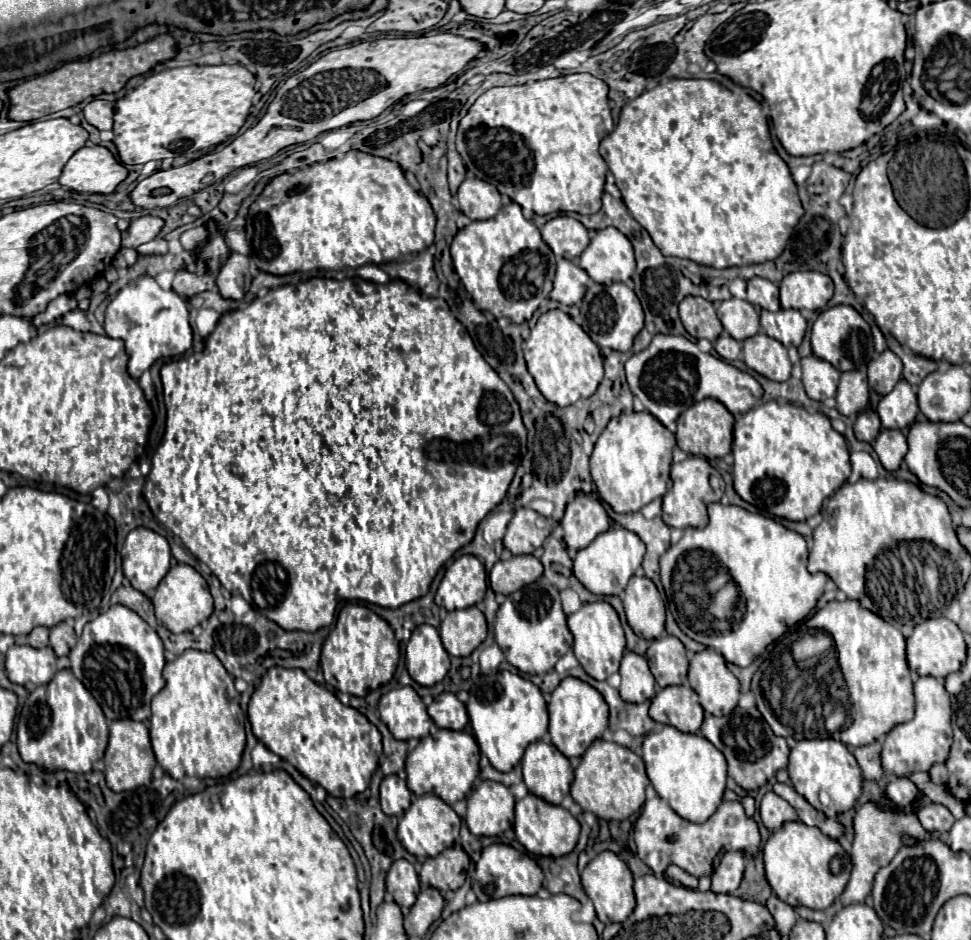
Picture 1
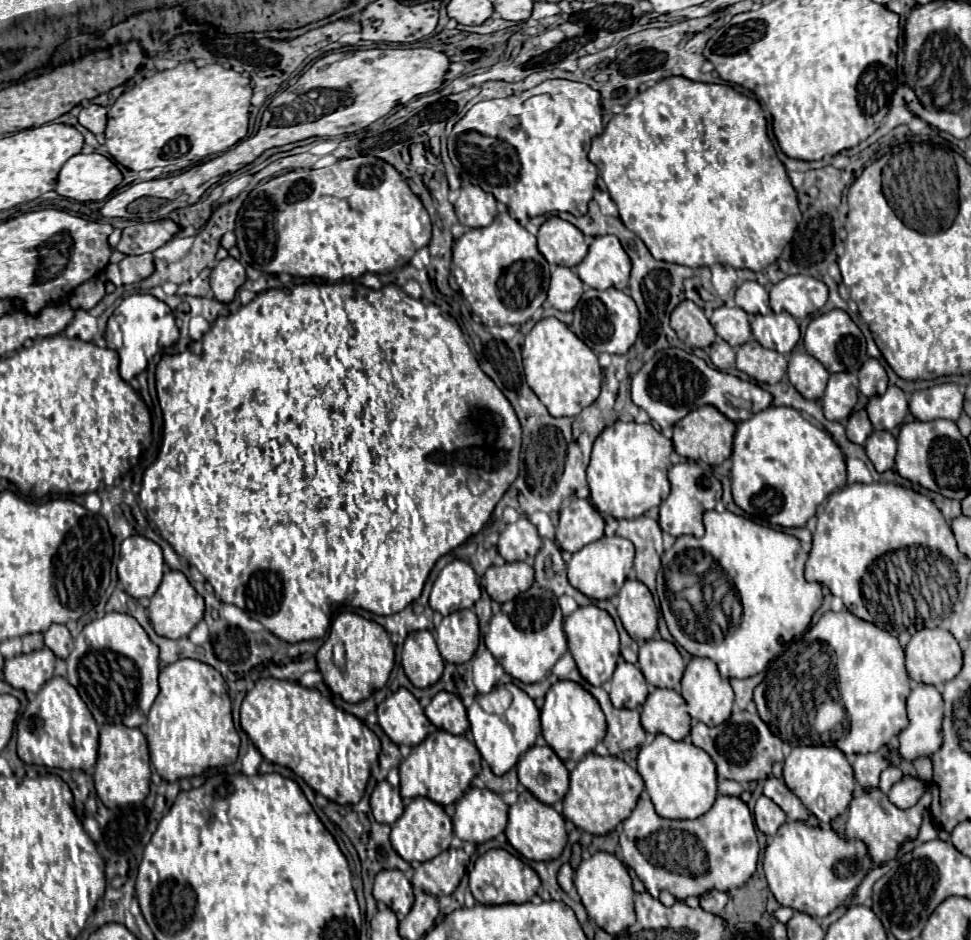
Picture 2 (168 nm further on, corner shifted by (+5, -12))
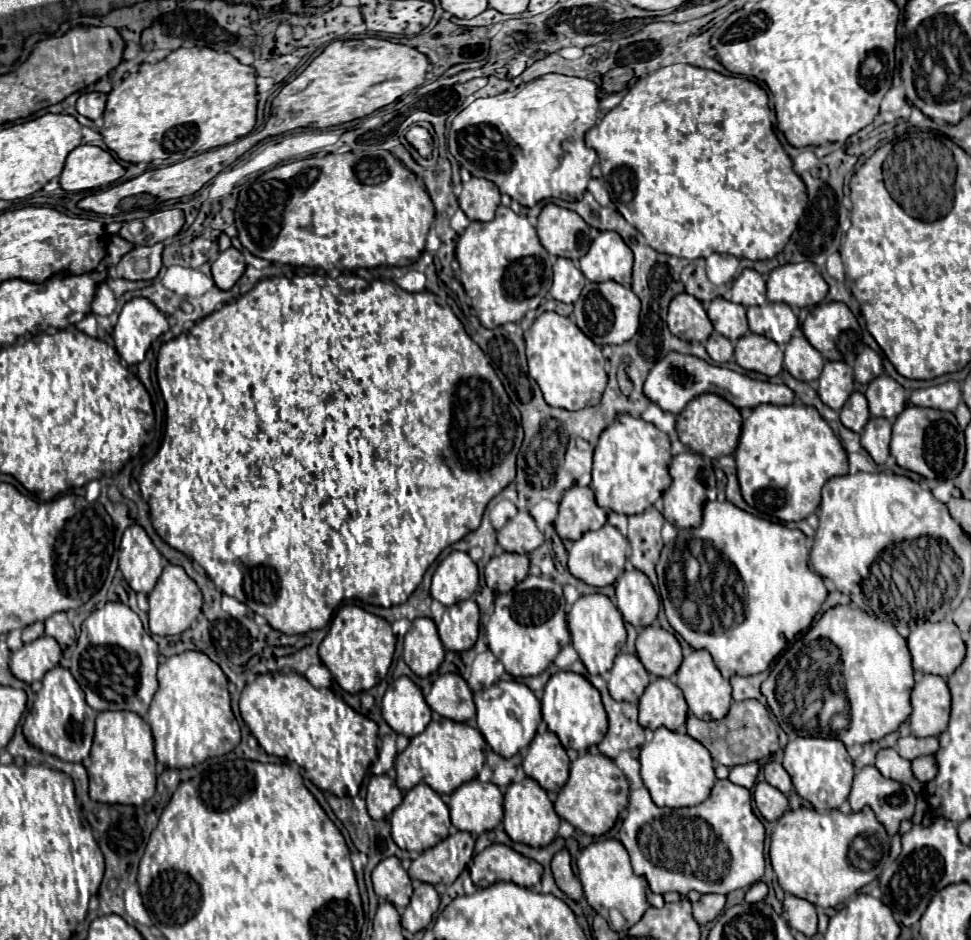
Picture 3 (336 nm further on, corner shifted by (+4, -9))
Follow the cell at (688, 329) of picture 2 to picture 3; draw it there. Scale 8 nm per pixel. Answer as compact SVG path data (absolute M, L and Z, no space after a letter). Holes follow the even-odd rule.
M680 293L672 299L668 309L668 329L684 341L700 343L714 331L702 303L688 293Z

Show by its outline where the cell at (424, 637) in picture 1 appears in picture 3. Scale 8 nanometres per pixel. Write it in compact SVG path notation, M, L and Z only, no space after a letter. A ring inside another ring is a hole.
M428 617L412 621L410 631L404 637L404 661L418 675L428 677L438 671L444 661L444 647L436 631L436 623Z

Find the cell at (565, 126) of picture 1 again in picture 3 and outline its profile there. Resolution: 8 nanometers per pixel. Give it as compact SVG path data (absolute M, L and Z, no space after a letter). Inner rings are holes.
M550 73L538 77L536 81L520 85L516 91L506 91L494 97L476 99L464 111L456 115L448 131L448 149L460 167L468 169L474 177L484 177L492 181L500 193L510 195L524 207L532 208L540 201L562 199L580 201L588 181L590 171L596 163L596 151L588 149L584 135L598 121L598 87L590 79L568 77Z

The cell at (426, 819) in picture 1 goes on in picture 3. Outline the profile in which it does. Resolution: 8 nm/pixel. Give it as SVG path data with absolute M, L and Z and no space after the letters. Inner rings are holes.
M420 783L404 795L404 801L400 803L400 807L394 809L390 817L390 825L392 825L392 839L400 849L422 853L432 845L438 845L444 837L448 837L452 823L450 823L448 805L442 801L442 797L436 791L432 791L428 785Z

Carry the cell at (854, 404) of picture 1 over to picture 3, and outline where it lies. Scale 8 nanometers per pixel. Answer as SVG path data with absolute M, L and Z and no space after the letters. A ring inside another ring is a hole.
M828 361L824 365L824 371L818 379L818 395L824 405L828 405L834 411L840 411L844 407L844 401L854 391L854 373L852 367L844 361Z

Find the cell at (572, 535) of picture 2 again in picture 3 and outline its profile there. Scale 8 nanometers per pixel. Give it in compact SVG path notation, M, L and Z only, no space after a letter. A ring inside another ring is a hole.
M570 487L560 501L554 527L562 539L578 541L586 531L596 531L606 523L606 511L596 505L590 487Z

